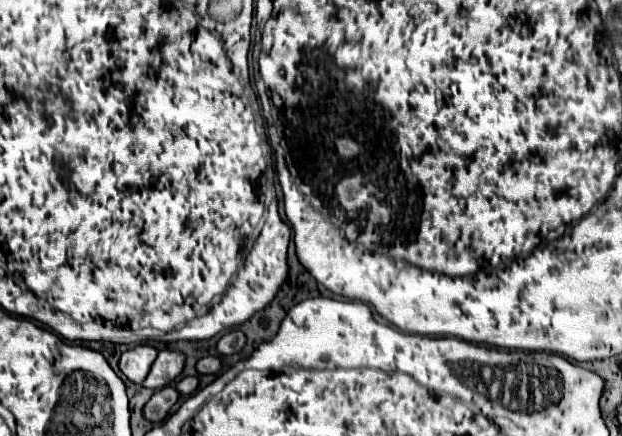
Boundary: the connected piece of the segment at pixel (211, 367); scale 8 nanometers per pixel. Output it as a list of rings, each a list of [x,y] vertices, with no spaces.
[[[206,356],[196,364],[200,374],[216,374],[222,368],[222,358],[220,356]]]

